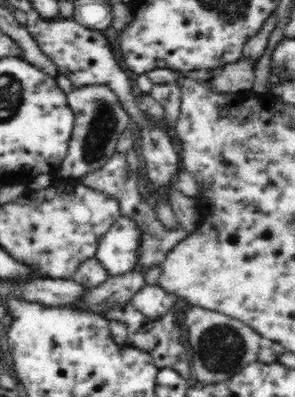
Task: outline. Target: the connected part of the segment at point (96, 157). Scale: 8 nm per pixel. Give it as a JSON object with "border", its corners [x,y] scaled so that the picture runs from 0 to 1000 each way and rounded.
{"border":[[[295,214],[224,234],[231,264],[251,280],[251,327],[231,388],[200,416],[200,433],[241,456],[268,456],[288,438],[346,423],[393,385],[390,363],[410,332],[437,322],[441,290],[400,257],[366,214]]]}

